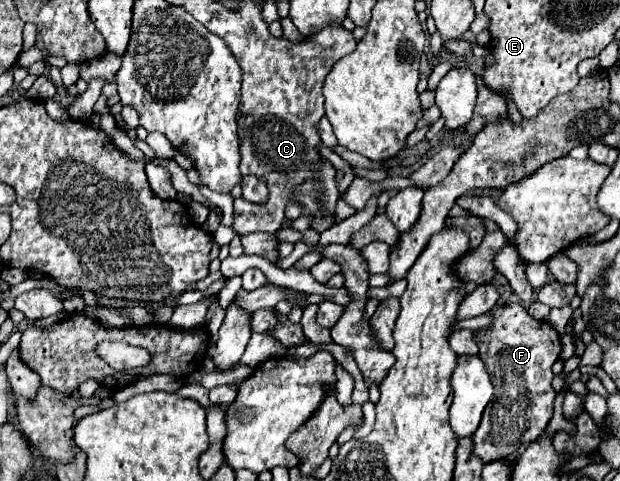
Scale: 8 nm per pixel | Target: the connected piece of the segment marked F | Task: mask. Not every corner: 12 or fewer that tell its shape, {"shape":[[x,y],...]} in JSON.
{"shape":[[516,303],[474,331],[494,397],[474,433],[510,457],[552,419],[558,331]]}

